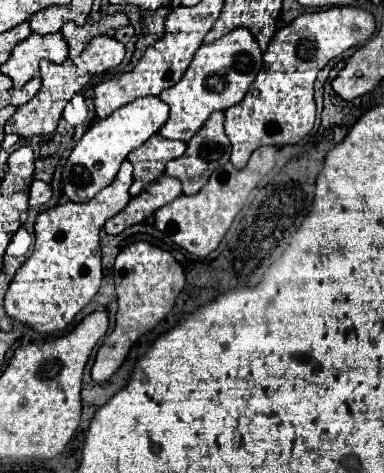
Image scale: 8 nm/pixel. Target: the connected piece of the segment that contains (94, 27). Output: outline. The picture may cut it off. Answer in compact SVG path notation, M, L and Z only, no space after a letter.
M87 19L87 23L83 27L79 27L75 23L65 23L61 27L61 33L63 33L65 41L69 43L69 59L77 59L93 37L103 35L103 29L101 29L99 21Z

